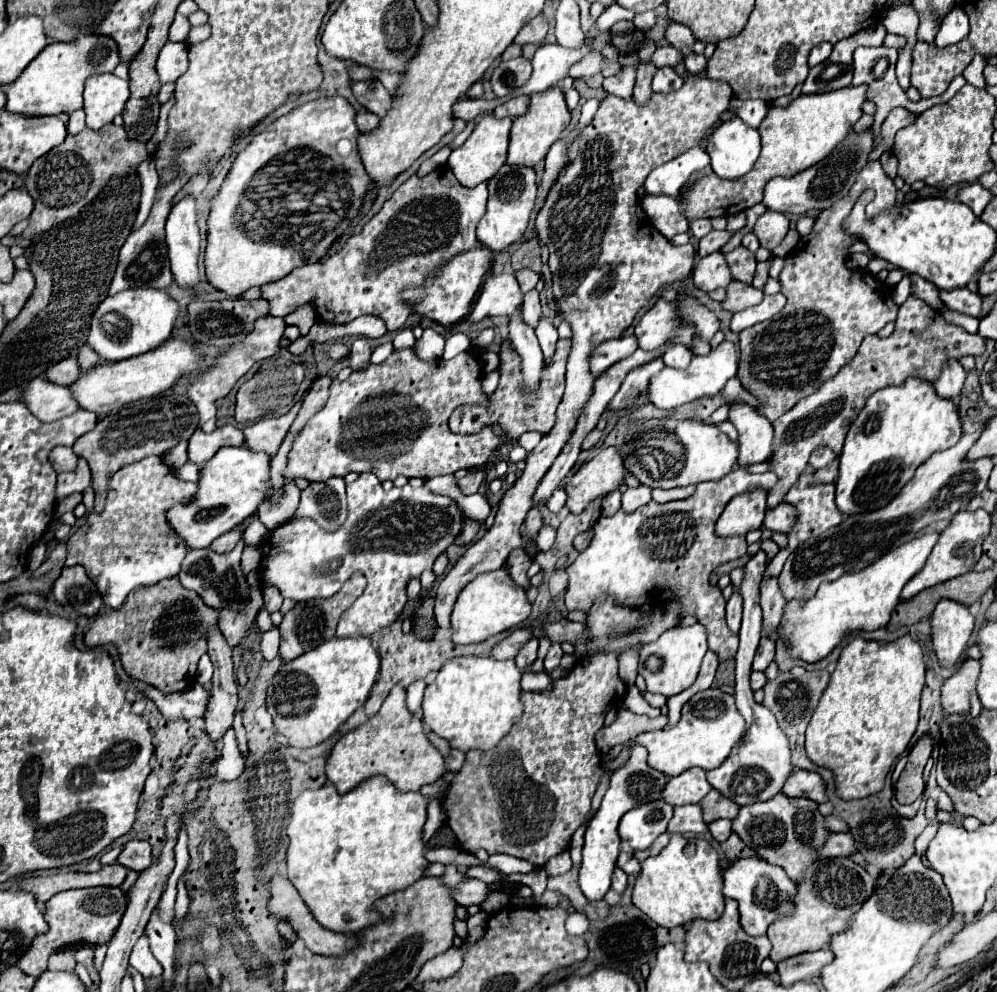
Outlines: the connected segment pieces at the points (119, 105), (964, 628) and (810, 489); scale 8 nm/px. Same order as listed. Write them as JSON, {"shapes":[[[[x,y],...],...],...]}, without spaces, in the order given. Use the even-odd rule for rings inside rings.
{"shapes":[[[[99,74],[85,82],[87,126],[99,130],[123,112],[129,98],[129,82],[115,74]]],[[[941,600],[931,616],[931,640],[941,668],[953,668],[975,628],[969,608],[955,600]]],[[[807,468],[805,476],[801,476],[801,480],[799,480],[799,482],[789,490],[789,494],[785,496],[785,502],[795,504],[797,510],[799,510],[797,526],[787,534],[787,538],[789,538],[787,548],[779,550],[779,554],[767,564],[767,570],[765,570],[765,574],[763,574],[763,580],[765,580],[765,578],[773,578],[773,576],[777,576],[777,574],[781,572],[787,556],[799,546],[799,542],[805,542],[805,540],[809,540],[809,538],[813,538],[813,536],[823,534],[825,530],[837,526],[837,524],[841,522],[841,518],[843,518],[843,514],[841,514],[841,512],[837,510],[837,506],[835,506],[835,494],[833,494],[833,492],[835,492],[835,484],[811,484],[811,474],[813,474],[813,468]]]]}

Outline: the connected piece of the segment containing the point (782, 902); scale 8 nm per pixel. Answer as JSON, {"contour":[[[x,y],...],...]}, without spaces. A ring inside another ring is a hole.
{"contour":[[[753,856],[735,860],[727,870],[723,870],[723,894],[739,902],[743,930],[749,936],[763,936],[767,934],[767,928],[773,924],[773,920],[777,920],[777,916],[791,916],[795,912],[793,898],[797,894],[797,884],[787,878],[783,868]]]}

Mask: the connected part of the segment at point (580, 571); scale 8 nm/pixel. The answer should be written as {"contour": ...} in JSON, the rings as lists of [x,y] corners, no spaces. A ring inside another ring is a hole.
{"contour":[[[737,466],[733,472],[729,472],[729,476],[725,480],[697,484],[695,492],[685,500],[673,500],[667,504],[649,502],[649,504],[637,508],[633,514],[625,514],[623,510],[619,510],[611,518],[599,518],[599,522],[593,526],[595,536],[593,536],[591,544],[567,568],[567,574],[569,574],[569,588],[565,594],[567,610],[569,612],[573,612],[573,610],[589,612],[589,608],[593,606],[595,600],[605,600],[607,596],[613,596],[615,602],[629,606],[629,608],[641,608],[645,604],[661,606],[661,604],[669,604],[669,602],[679,602],[683,606],[683,610],[681,610],[683,616],[695,616],[699,620],[699,624],[703,624],[707,628],[709,648],[719,654],[719,660],[723,662],[723,660],[733,658],[737,652],[739,638],[737,638],[737,634],[731,634],[725,624],[725,600],[721,596],[721,590],[713,590],[709,586],[709,574],[719,564],[741,558],[747,552],[747,542],[741,536],[733,536],[733,538],[725,538],[725,540],[717,538],[715,522],[721,516],[723,508],[729,504],[729,500],[735,498],[737,494],[751,492],[753,488],[771,490],[777,486],[777,482],[779,482],[779,478],[773,476],[773,472],[751,474],[745,468]],[[663,582],[667,584],[665,588],[671,588],[671,592],[661,590]]]}

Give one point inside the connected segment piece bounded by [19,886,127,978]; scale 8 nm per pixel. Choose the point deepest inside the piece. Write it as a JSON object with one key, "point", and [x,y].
{"point":[92,915]}

